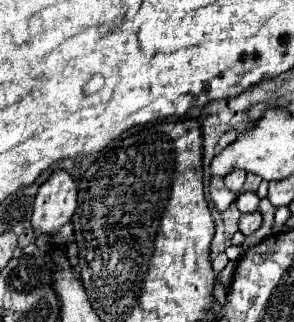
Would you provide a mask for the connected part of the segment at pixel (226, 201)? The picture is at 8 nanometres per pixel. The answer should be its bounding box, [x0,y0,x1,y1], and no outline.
[209,176,235,212]

